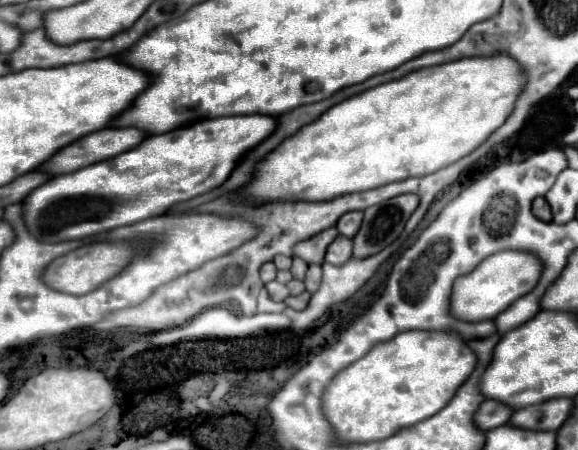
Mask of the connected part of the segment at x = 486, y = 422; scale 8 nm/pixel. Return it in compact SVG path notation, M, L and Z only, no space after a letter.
M485 401L475 413L475 423L483 431L491 431L509 421L509 413L515 413L515 409L505 409L505 405L497 405L497 401Z

